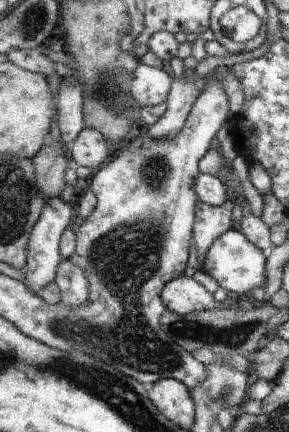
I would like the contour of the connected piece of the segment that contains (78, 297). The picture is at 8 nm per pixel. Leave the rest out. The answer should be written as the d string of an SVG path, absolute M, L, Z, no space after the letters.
M64 259L60 262L57 272L54 282L57 282L61 289L61 302L71 308L83 306L91 296L91 282L85 270L75 266L71 260Z

